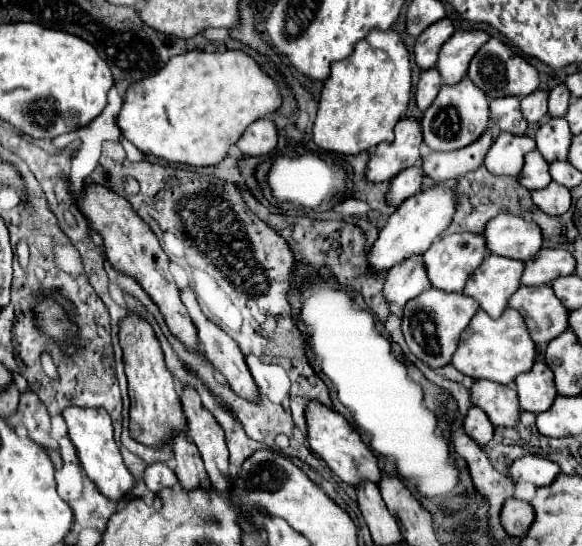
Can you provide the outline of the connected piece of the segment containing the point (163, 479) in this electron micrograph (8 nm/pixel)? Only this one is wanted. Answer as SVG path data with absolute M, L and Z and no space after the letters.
M157 461L147 465L143 481L151 493L159 493L163 487L175 487L179 483L175 471L169 467L167 461Z

